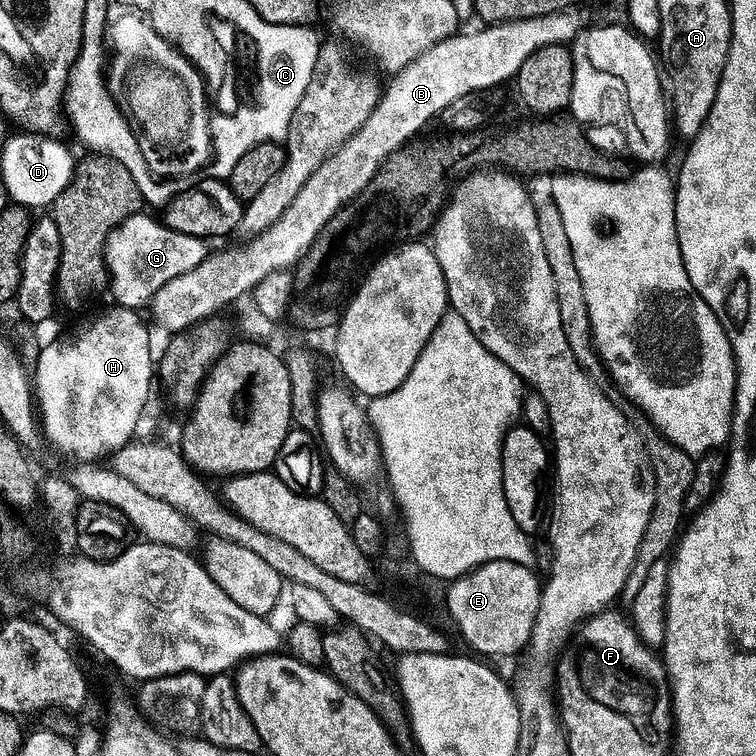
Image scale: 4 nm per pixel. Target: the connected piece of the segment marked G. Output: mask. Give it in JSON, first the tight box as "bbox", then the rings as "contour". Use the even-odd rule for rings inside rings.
{"bbox":[107,212,210,311],"contour":[[[146,212],[132,215],[111,232],[107,240],[107,268],[109,275],[109,291],[115,299],[114,302],[121,308],[139,311],[142,307],[149,307],[158,291],[162,290],[168,282],[186,275],[188,272],[198,268],[210,255],[209,247],[205,241],[190,238],[189,235],[178,234],[165,227],[161,221],[156,221]]]}

